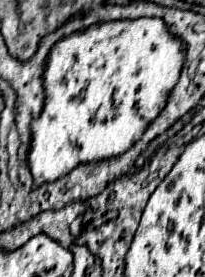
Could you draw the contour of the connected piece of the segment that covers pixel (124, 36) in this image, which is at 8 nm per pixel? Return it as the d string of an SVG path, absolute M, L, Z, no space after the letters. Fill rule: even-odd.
M159 17L95 23L85 31L77 31L59 39L45 59L43 111L31 121L31 145L27 157L33 185L39 187L43 183L57 181L81 163L99 163L111 157L119 157L131 149L141 139L149 123L165 107L169 93L179 81L185 53L185 41L175 37L167 23Z

